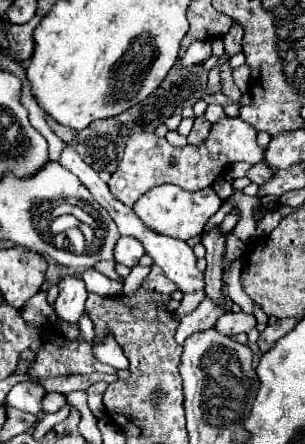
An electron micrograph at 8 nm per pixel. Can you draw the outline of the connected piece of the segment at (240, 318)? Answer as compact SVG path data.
M228 312L224 316L220 316L216 320L216 330L220 334L226 334L226 336L236 336L236 334L242 334L242 332L248 332L256 326L256 318L252 314L246 314L246 312Z

